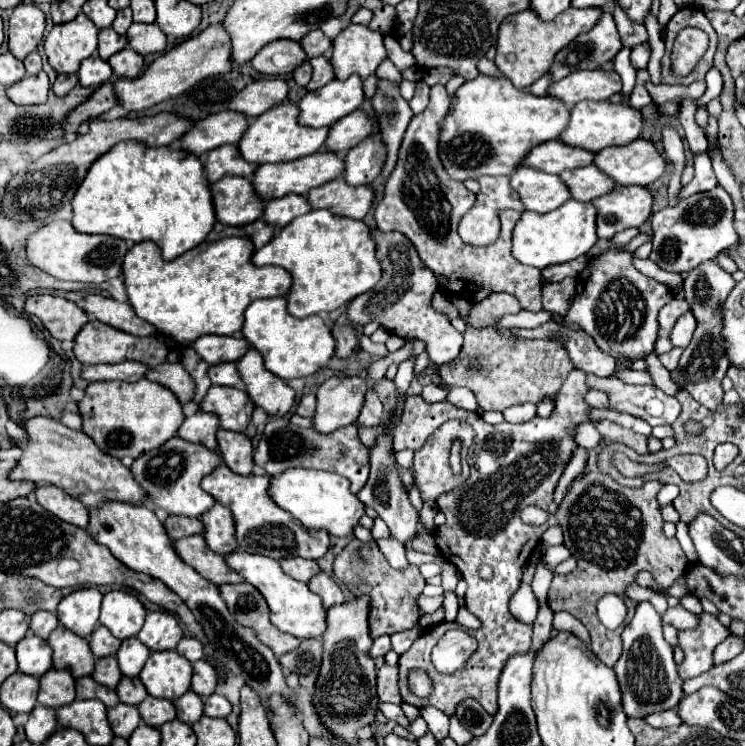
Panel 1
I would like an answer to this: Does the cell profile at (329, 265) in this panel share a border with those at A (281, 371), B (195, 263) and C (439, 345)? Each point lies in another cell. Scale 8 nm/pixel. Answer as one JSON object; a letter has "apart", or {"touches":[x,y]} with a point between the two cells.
{"A":{"touches":[296,317]},"B":{"touches":[276,266]},"C":{"touches":[380,268]}}

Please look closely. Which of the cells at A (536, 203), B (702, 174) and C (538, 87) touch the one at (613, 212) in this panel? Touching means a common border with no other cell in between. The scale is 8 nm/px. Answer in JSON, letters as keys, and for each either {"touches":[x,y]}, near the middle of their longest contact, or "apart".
{"A":"apart","B":"apart","C":"apart"}

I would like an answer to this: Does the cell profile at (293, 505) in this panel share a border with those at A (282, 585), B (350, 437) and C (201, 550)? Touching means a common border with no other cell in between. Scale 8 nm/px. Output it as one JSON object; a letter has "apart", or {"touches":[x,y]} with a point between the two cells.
{"A":"apart","B":{"touches":[319,469]},"C":"apart"}

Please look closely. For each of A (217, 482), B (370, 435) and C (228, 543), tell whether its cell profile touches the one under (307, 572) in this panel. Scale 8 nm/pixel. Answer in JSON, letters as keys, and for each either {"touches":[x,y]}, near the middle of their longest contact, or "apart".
{"A":{"touches":[299,557]},"B":"apart","C":"apart"}

